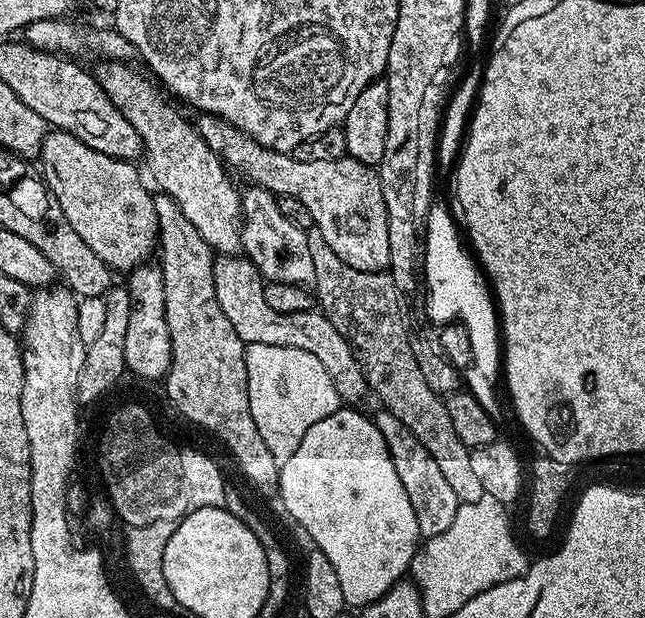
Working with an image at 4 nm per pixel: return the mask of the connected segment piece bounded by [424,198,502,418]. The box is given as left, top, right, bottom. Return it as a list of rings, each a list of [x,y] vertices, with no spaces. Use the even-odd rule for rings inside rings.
[[[440,198],[433,199],[428,211],[426,230],[426,258],[424,284],[428,288],[428,316],[433,325],[461,320],[468,331],[472,347],[472,369],[466,372],[466,388],[493,418],[499,417],[500,404],[496,401],[496,383],[502,380],[502,328],[498,323],[498,305],[494,293],[465,237],[451,207]]]

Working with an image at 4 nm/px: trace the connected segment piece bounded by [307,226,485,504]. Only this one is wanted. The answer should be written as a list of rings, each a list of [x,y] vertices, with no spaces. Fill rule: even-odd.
[[[315,226],[307,229],[307,235],[311,261],[314,262],[316,275],[314,296],[318,301],[319,311],[323,312],[326,318],[330,318],[330,322],[334,322],[334,330],[338,330],[338,334],[342,334],[342,338],[348,340],[348,345],[352,347],[352,352],[356,355],[362,374],[366,378],[371,395],[377,396],[384,403],[381,405],[387,412],[394,414],[394,418],[398,418],[398,422],[402,422],[402,426],[406,426],[406,430],[410,430],[410,434],[414,434],[414,438],[418,438],[418,442],[422,442],[422,446],[430,450],[430,458],[438,462],[442,475],[446,477],[447,484],[454,489],[454,494],[459,498],[460,503],[476,504],[478,498],[485,496],[482,482],[476,477],[471,466],[470,450],[462,442],[462,438],[458,438],[454,425],[450,423],[447,403],[434,390],[430,390],[426,378],[422,378],[422,370],[418,370],[418,358],[414,358],[414,350],[410,350],[408,341],[410,321],[404,317],[403,302],[405,301],[396,288],[394,278],[387,271],[363,272],[354,270],[354,266],[346,266],[346,262],[342,262],[342,258],[338,258],[338,254],[330,250],[326,238],[322,238],[322,234]]]

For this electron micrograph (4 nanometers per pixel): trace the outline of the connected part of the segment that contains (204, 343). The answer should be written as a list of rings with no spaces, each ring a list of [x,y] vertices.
[[[163,194],[153,195],[154,210],[158,218],[158,263],[162,270],[162,278],[166,286],[166,326],[170,330],[170,346],[172,347],[172,361],[168,375],[162,381],[162,387],[168,391],[166,400],[179,410],[187,412],[191,417],[189,423],[206,424],[220,432],[228,444],[232,445],[233,452],[240,457],[240,463],[250,475],[250,480],[255,480],[259,485],[260,494],[268,492],[280,483],[280,464],[270,454],[262,436],[256,434],[252,417],[248,415],[248,404],[245,393],[248,390],[246,378],[246,354],[242,338],[238,338],[238,330],[230,326],[230,318],[222,314],[222,306],[218,306],[218,298],[214,294],[214,266],[212,265],[214,253],[212,247],[194,230],[186,214],[178,210],[178,202],[174,198]]]

